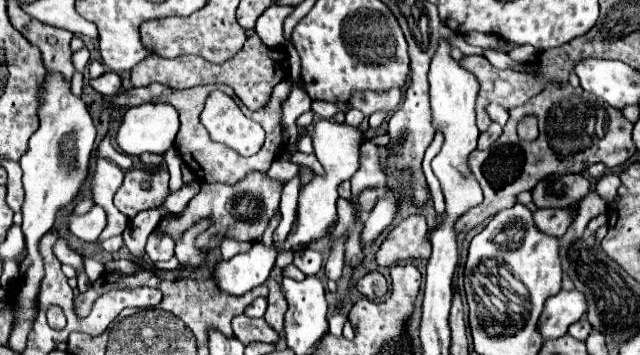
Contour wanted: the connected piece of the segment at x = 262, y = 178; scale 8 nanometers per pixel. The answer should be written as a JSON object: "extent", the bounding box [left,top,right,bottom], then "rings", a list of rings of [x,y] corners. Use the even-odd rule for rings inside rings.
{"extent":[160,172,284,250],"rings":[[[250,172],[236,184],[202,184],[202,190],[196,198],[190,200],[186,210],[182,214],[174,214],[172,218],[164,220],[160,224],[160,230],[170,234],[174,240],[182,238],[182,232],[190,228],[196,220],[208,216],[214,218],[214,226],[208,228],[196,244],[200,248],[208,246],[208,250],[218,248],[224,238],[234,238],[238,242],[258,242],[262,238],[262,232],[268,228],[268,222],[276,216],[280,208],[280,196],[282,196],[284,182],[268,178],[266,172]]]}

